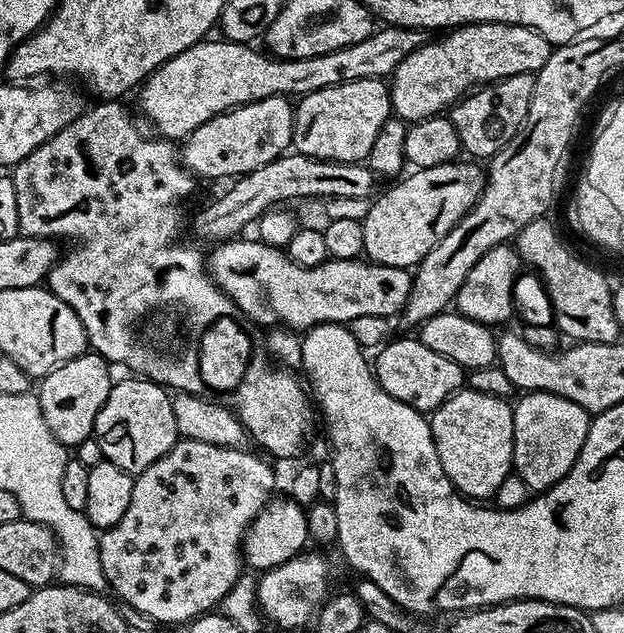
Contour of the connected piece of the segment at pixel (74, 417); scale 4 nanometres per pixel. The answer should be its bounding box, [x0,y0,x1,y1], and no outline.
[36,351,112,447]

